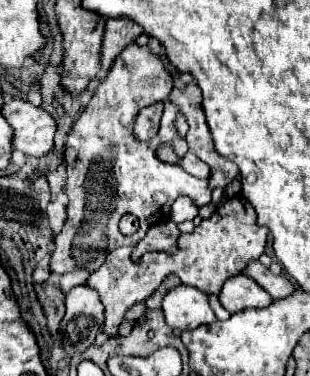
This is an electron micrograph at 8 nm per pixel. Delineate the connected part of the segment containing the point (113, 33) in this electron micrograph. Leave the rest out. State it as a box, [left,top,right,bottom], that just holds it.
[99,18,143,78]

